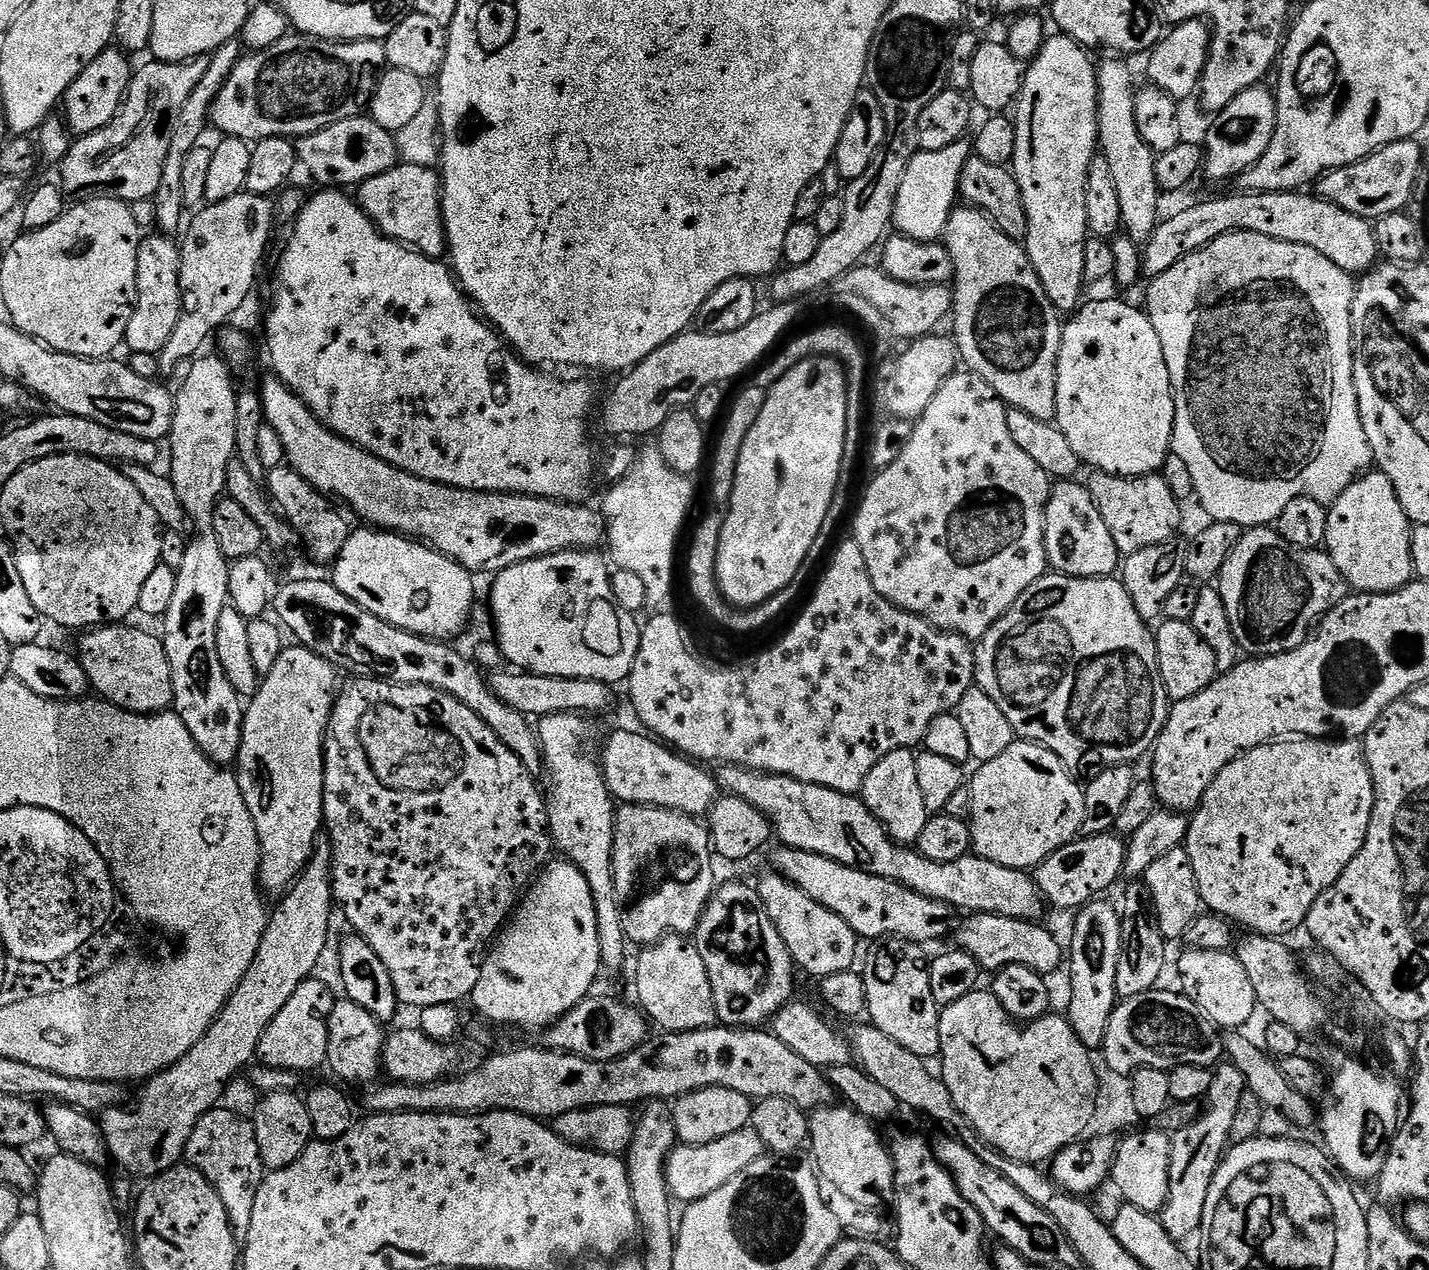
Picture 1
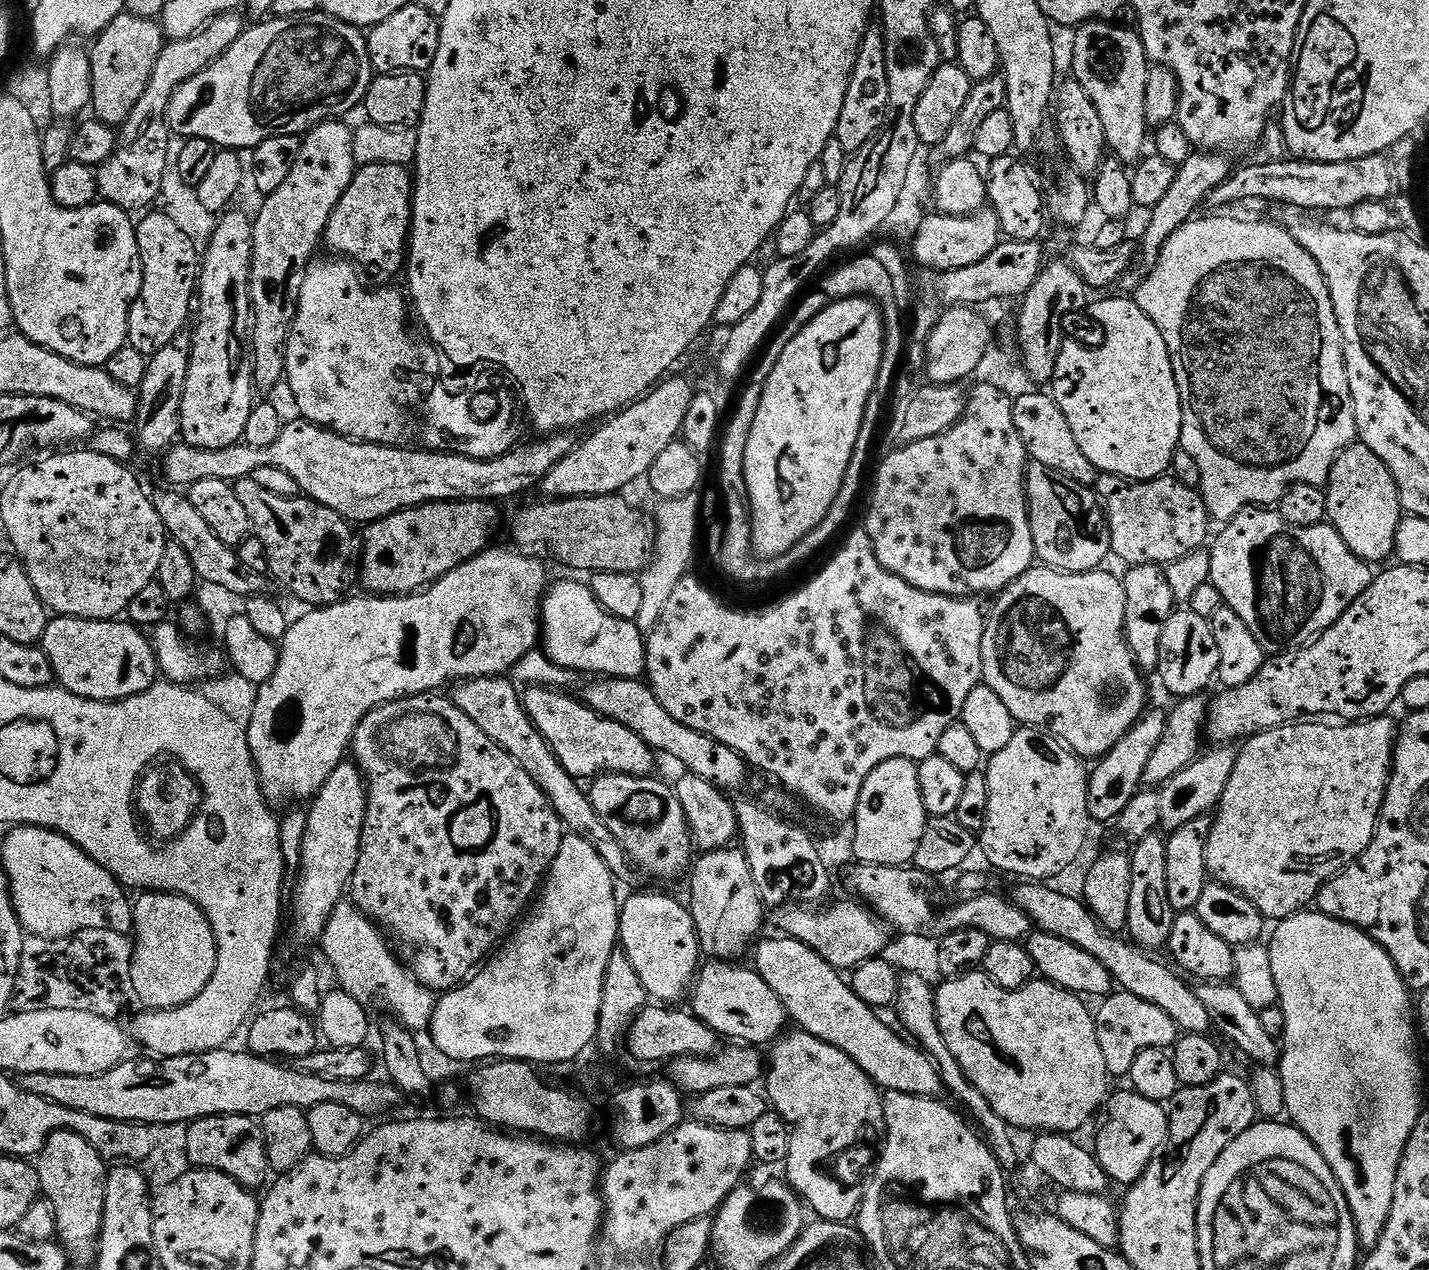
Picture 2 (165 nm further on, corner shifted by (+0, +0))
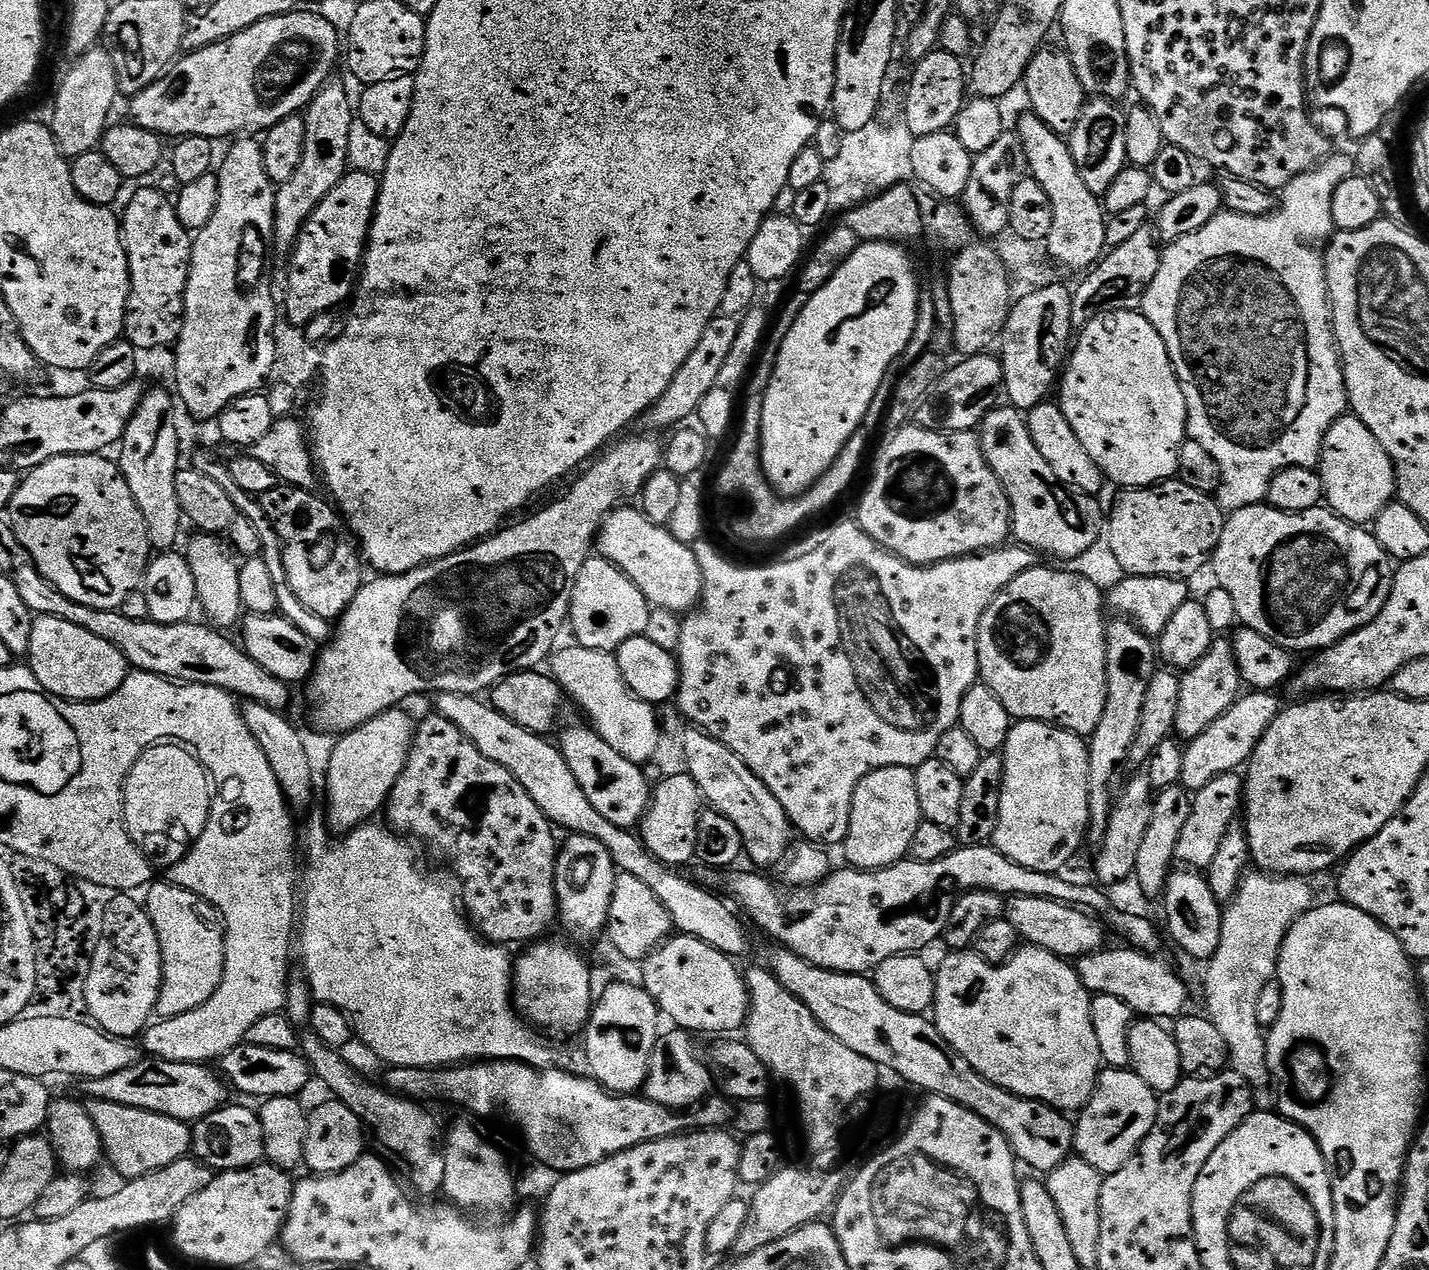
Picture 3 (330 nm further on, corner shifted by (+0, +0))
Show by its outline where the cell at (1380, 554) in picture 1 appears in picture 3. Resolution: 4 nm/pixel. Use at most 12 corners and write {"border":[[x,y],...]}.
{"border":[[1351,414],[1324,435],[1327,507],[1371,525],[1397,495],[1396,465]]}

